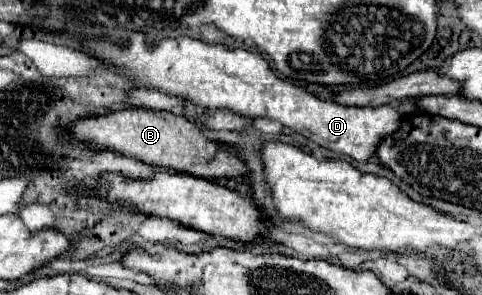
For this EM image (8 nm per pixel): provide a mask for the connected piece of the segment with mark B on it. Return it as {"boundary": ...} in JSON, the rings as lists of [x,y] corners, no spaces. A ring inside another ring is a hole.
{"boundary":[[[125,108],[119,112],[109,112],[105,116],[91,116],[81,118],[73,126],[75,136],[81,140],[93,140],[99,146],[111,148],[117,154],[139,158],[147,164],[175,170],[175,172],[187,172],[199,178],[209,180],[233,180],[233,178],[245,178],[249,176],[247,164],[229,152],[227,146],[219,144],[217,140],[211,140],[203,134],[203,128],[185,118],[177,116],[173,112],[157,112],[147,108]]]}

